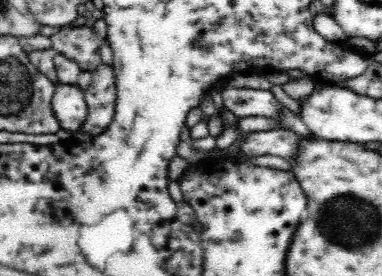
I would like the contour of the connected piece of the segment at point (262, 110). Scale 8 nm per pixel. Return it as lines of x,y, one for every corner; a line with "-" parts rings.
225,88
223,92
225,108
235,114
237,118
253,118
253,116
267,116
275,118
277,108
281,104
275,102
269,90
253,90
253,88

